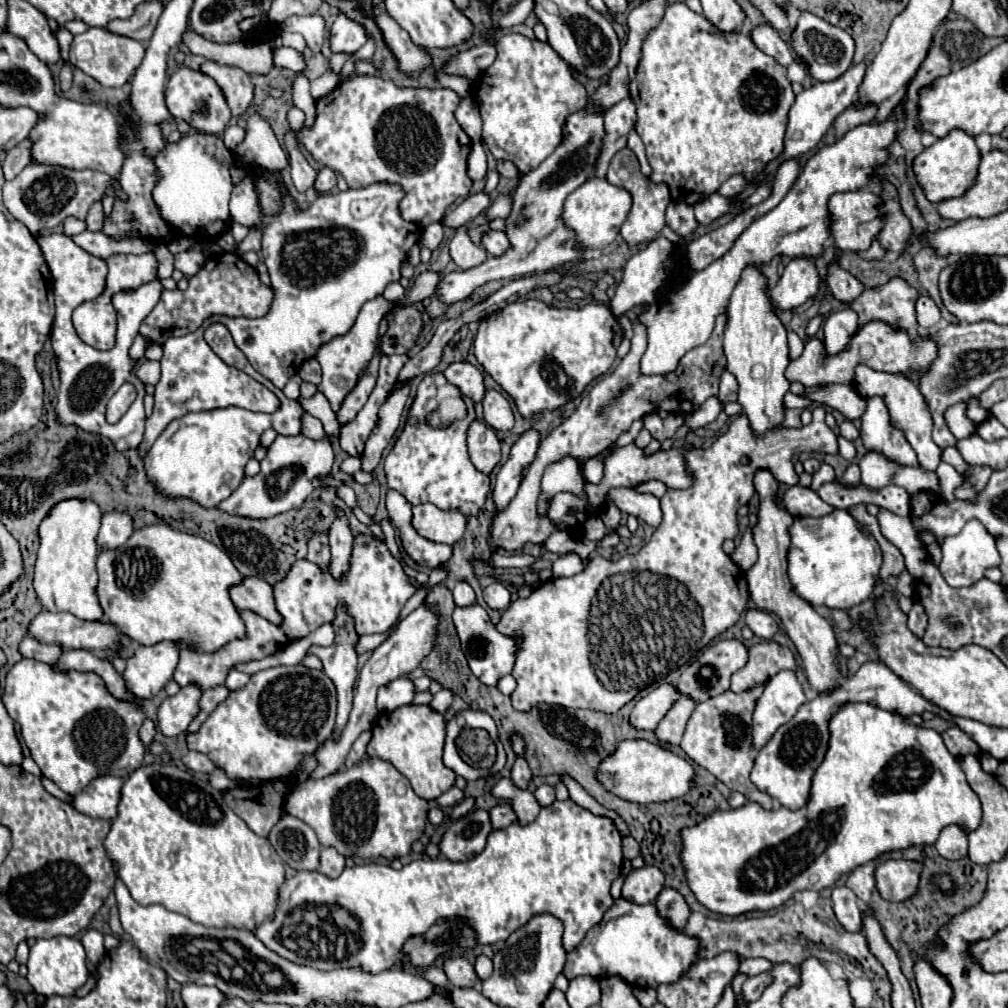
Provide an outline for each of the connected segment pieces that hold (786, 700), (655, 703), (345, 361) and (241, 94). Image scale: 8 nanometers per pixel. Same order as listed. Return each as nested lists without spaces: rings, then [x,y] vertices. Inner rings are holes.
[[[780,671],[778,675],[774,675],[768,681],[762,697],[758,699],[754,711],[752,737],[756,749],[764,747],[778,731],[778,727],[782,727],[796,715],[798,707],[804,701],[804,689],[794,671]]]
[[[672,683],[658,685],[650,693],[646,693],[634,707],[630,719],[634,727],[640,729],[656,729],[664,715],[672,709],[672,705],[680,699],[680,691]]]
[[[382,295],[372,299],[372,301],[366,301],[364,307],[360,309],[360,315],[358,315],[354,327],[350,329],[350,333],[332,339],[324,347],[320,347],[320,351],[316,353],[316,359],[322,365],[322,381],[318,385],[318,391],[324,391],[324,395],[328,397],[328,401],[332,405],[332,411],[340,409],[344,397],[366,375],[368,365],[370,365],[370,361],[372,361],[374,353],[376,353],[376,339],[378,339],[380,321],[384,317],[384,311],[388,311],[390,307],[392,307],[392,303],[388,303]]]
[[[206,61],[200,65],[200,71],[212,77],[222,89],[234,117],[248,111],[254,99],[254,83],[250,81],[250,75],[244,69],[234,65],[222,65],[218,61]]]

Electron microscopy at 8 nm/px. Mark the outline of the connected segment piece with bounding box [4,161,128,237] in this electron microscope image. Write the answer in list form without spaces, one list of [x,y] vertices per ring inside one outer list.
[[[28,163],[24,171],[4,183],[4,207],[12,213],[14,219],[22,221],[28,231],[38,237],[42,229],[52,229],[64,223],[66,217],[76,217],[80,221],[86,219],[88,209],[106,197],[106,189],[114,189],[114,199],[118,201],[128,201],[128,195],[120,187],[118,177],[110,177],[108,173],[100,171],[88,171],[88,169],[68,169],[60,165],[44,165],[44,163]]]

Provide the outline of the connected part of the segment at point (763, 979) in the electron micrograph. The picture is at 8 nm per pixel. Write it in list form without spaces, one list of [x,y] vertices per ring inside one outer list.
[[[764,971],[764,973],[756,975],[756,977],[748,977],[748,979],[746,979],[746,983],[742,985],[744,999],[746,999],[748,1003],[752,1003],[752,1001],[760,999],[760,997],[762,997],[762,993],[764,993],[764,989],[766,989],[772,981],[774,981],[774,979],[772,979],[770,971]]]

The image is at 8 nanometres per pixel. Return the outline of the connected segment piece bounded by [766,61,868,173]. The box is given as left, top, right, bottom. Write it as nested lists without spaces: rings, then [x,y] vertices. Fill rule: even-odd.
[[[866,61],[860,63],[860,65],[854,65],[844,75],[840,75],[838,79],[828,81],[828,83],[814,83],[812,87],[808,87],[802,93],[796,95],[796,103],[792,105],[790,115],[788,115],[788,129],[786,129],[786,139],[784,139],[784,145],[786,145],[784,155],[780,155],[780,159],[776,159],[776,163],[770,163],[766,167],[768,173],[776,173],[778,165],[784,159],[800,157],[802,153],[814,149],[820,143],[820,139],[824,137],[828,127],[834,123],[834,119],[856,101],[856,91],[858,91],[858,85],[860,85],[862,77],[864,77],[866,65],[868,65]]]

